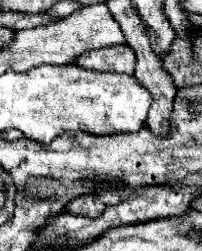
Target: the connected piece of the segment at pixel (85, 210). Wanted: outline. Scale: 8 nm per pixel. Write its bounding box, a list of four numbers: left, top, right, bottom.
[67,196,105,216]

